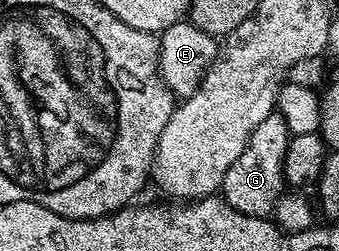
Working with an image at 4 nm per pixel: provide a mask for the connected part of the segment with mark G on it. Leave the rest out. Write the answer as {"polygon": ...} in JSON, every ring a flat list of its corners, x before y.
{"polygon":[[278,114,267,116,265,122,261,122,261,126,253,130,245,150,241,150,241,158,237,158,233,166,229,166,223,179,221,195,229,206,233,206,233,210,246,216,267,218,272,215,275,204,285,192,283,163,291,137,285,118]]}

